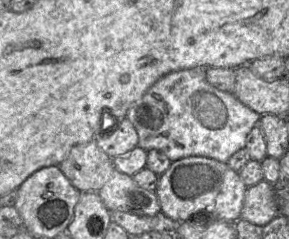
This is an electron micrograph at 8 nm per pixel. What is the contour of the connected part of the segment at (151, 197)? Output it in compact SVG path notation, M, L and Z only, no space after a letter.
M115 168L97 193L109 211L124 211L141 216L154 216L161 211L155 191L140 187L132 176Z

